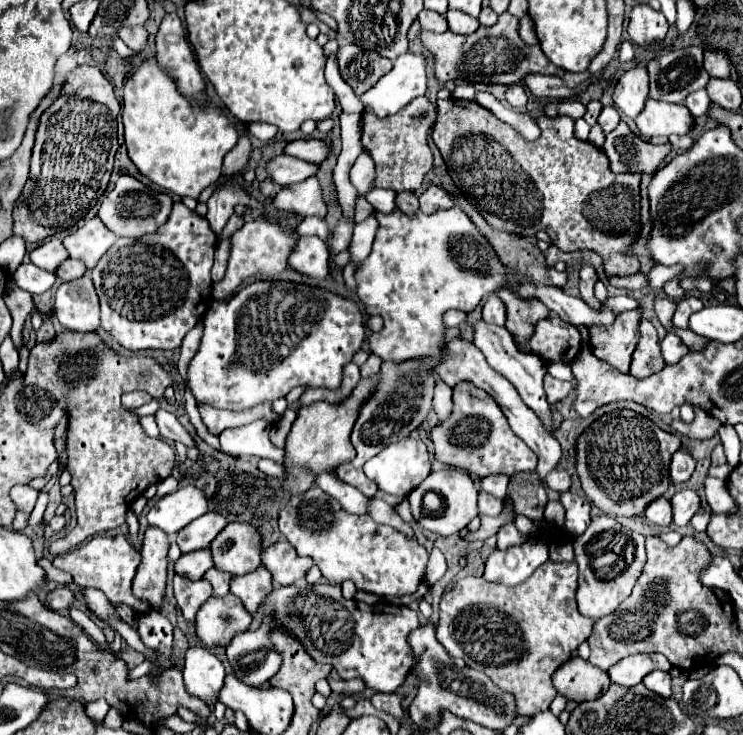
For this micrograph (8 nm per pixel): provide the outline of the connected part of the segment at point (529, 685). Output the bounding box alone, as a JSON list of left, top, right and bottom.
[438,561,594,717]

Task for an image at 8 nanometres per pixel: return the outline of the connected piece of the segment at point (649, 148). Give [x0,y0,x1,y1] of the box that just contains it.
[604,123,670,173]

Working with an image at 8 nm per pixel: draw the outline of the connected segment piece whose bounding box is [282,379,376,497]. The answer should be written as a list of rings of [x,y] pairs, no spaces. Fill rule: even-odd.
[[[362,379],[358,383],[358,387],[354,389],[354,393],[340,405],[330,405],[324,401],[312,403],[308,407],[302,407],[298,411],[298,417],[286,437],[286,461],[282,463],[286,469],[286,477],[282,479],[282,487],[286,487],[286,493],[298,495],[308,491],[314,483],[316,483],[316,475],[318,473],[332,473],[336,471],[342,463],[348,463],[350,459],[354,459],[356,451],[350,443],[350,433],[354,427],[354,421],[358,417],[358,409],[364,403],[364,399],[368,399],[370,391],[376,389],[376,381],[374,379]]]

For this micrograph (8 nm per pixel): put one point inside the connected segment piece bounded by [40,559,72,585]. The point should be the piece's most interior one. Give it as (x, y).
(56, 575)

